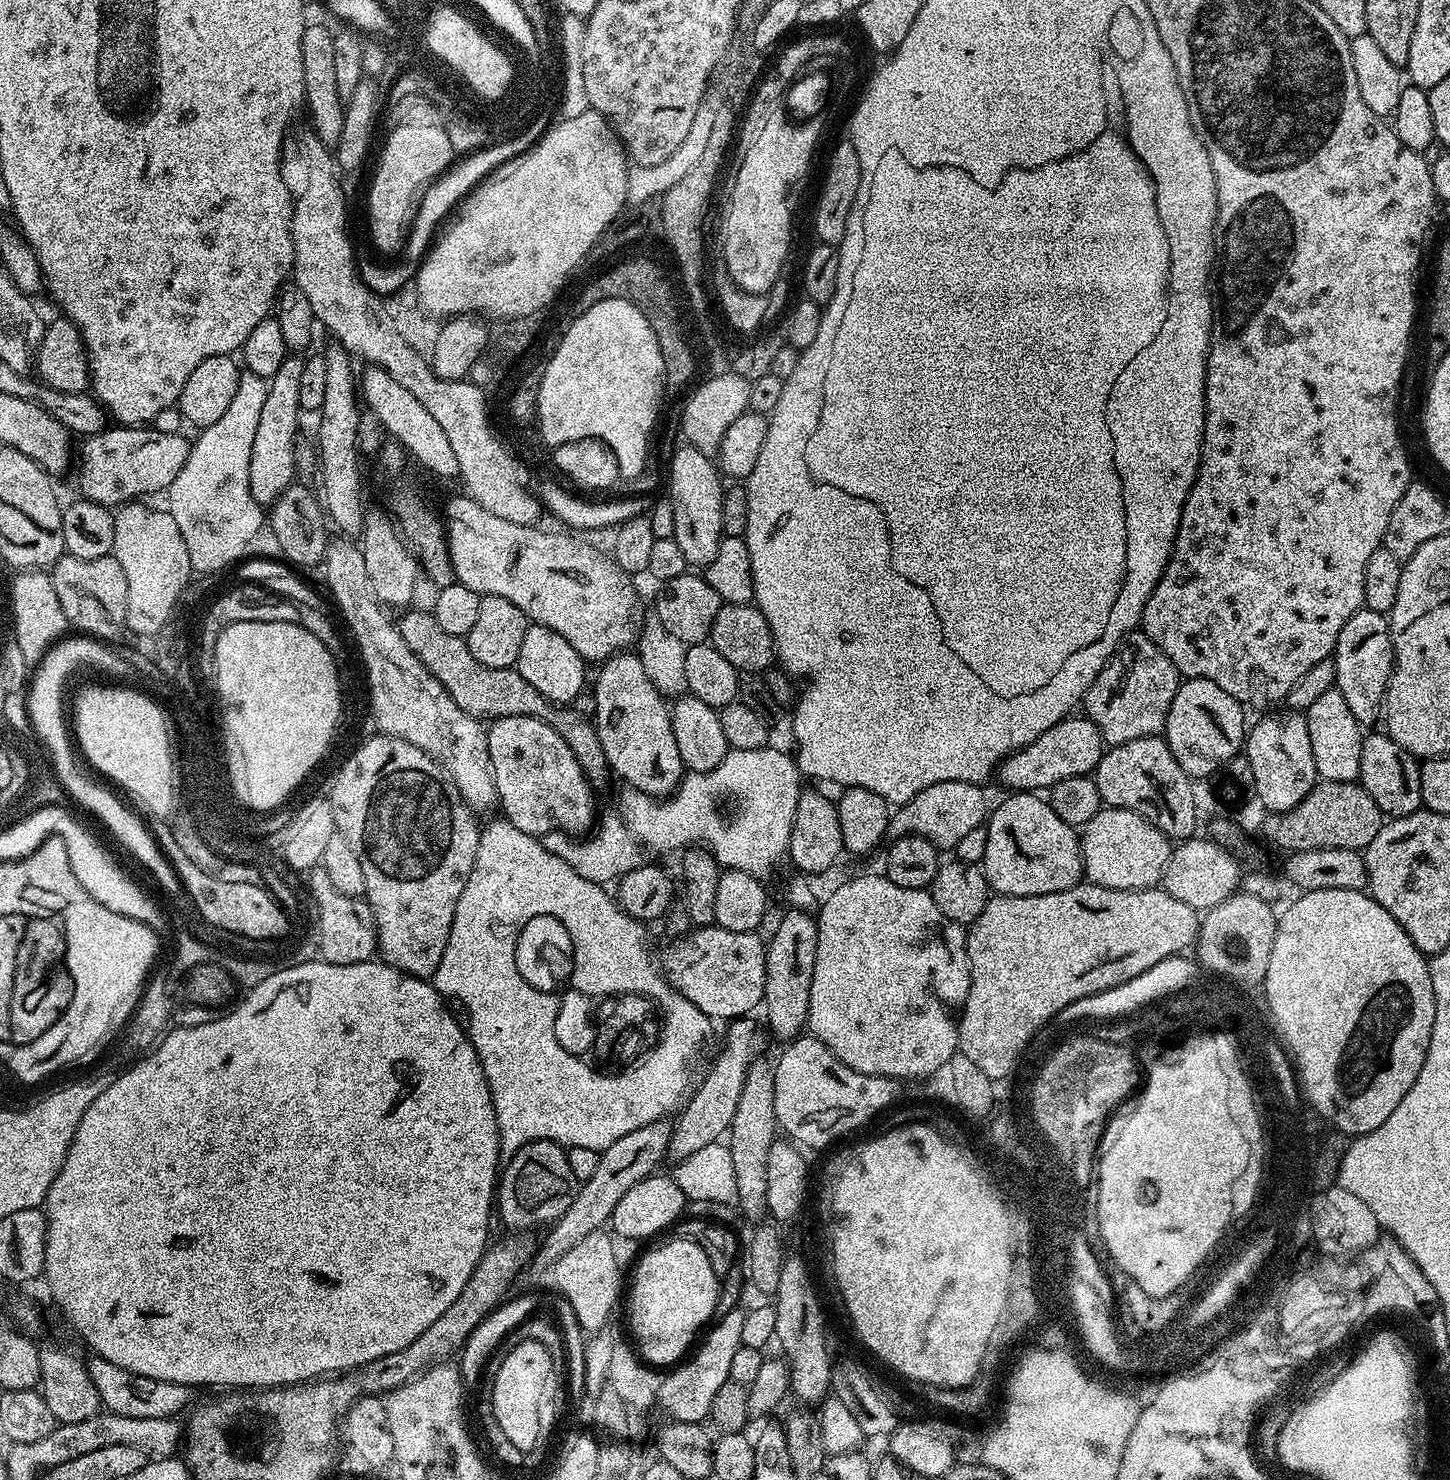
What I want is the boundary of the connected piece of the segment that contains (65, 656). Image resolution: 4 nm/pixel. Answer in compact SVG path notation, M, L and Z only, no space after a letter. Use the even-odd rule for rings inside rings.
M72 634L56 641L40 663L35 665L34 678L26 690L26 708L29 714L31 731L37 734L39 743L48 754L58 754L60 748L74 748L70 728L64 718L64 684L70 674L80 666L94 668L106 674L118 668L118 646L107 644L83 634Z

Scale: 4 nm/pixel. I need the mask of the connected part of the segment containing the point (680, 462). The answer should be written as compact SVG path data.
M683 446L672 456L672 473L667 473L666 488L667 495L672 497L674 502L674 534L672 539L678 542L682 554L686 554L686 562L689 566L707 566L714 562L714 554L718 554L718 546L724 536L722 530L722 498L724 497L725 485L720 485L722 481L721 473L717 465L706 454L702 454L697 448Z

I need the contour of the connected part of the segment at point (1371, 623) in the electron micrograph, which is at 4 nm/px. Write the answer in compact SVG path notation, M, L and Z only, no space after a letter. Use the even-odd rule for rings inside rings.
M1365 606L1342 626L1338 634L1336 651L1335 687L1346 698L1350 714L1361 726L1372 726L1382 716L1382 705L1388 695L1388 683L1392 673L1392 629L1387 615L1375 612L1371 606Z

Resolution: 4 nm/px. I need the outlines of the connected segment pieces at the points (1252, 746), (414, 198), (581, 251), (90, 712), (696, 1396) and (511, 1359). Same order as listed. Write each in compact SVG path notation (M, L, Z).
M1269 711L1264 714L1269 716L1262 717L1253 728L1251 725L1242 749L1250 762L1250 770L1254 770L1256 800L1264 807L1265 813L1285 812L1298 806L1298 802L1302 802L1302 798L1306 798L1318 782L1314 750L1310 750L1307 715L1304 712L1283 711Z
M400 122L389 134L368 188L368 228L378 251L399 253L403 249L427 188L453 163L448 132L439 123Z
M581 110L578 118L563 118L559 123L553 123L528 152L518 154L517 157L506 161L504 165L498 166L460 201L451 217L450 223L452 222L452 225L448 229L445 227L439 233L438 239L428 249L427 255L421 261L415 274L418 291L424 292L424 299L432 305L434 310L456 310L459 314L485 312L490 319L500 320L500 322L507 322L520 317L535 317L545 305L545 301L556 300L557 287L561 285L566 274L570 272L572 264L580 264L584 260L592 246L599 242L600 236L615 222L615 218L624 204L628 203L630 161L628 153L624 151L624 144L620 140L620 135L612 129L612 123L602 114L591 110Z
M92 684L76 696L74 740L79 751L84 751L85 758L106 779L125 788L133 801L144 800L144 804L156 812L168 812L168 804L172 804L172 780L168 780L168 747L174 740L168 736L168 724L170 728L169 717L168 720L164 717L163 710L146 693L136 688L111 688L108 684Z
M737 1306L732 1312L718 1320L716 1333L700 1349L695 1349L696 1357L689 1364L681 1363L664 1376L658 1404L665 1408L675 1419L691 1424L701 1423L708 1416L714 1394L721 1389L730 1374L730 1361L742 1344L742 1320L745 1309Z
M527 1340L508 1350L502 1366L498 1366L498 1374L491 1381L492 1413L502 1426L502 1434L518 1446L525 1454L537 1451L536 1444L536 1404L540 1401L540 1388L544 1388L544 1380L554 1380L554 1362L550 1358L550 1350L542 1346L540 1340Z

